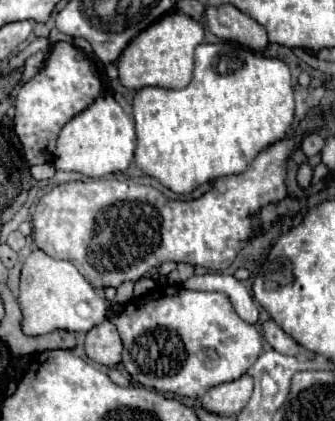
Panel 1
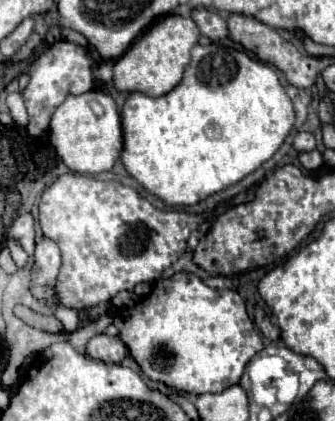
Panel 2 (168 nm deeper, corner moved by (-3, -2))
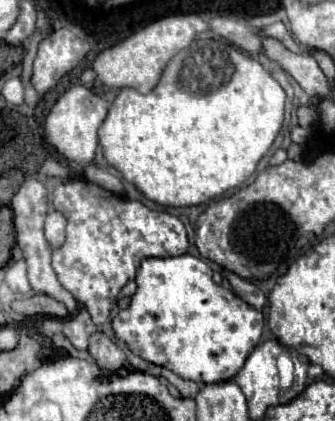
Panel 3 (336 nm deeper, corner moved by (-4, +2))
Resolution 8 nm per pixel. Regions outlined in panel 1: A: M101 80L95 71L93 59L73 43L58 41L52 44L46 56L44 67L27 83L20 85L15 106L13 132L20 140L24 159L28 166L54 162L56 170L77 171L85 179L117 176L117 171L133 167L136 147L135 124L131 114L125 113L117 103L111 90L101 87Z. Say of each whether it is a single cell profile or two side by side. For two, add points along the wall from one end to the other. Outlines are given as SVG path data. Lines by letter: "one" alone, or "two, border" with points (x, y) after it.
A: two, border (106, 90), (77, 112), (59, 130), (53, 153), (54, 161)

